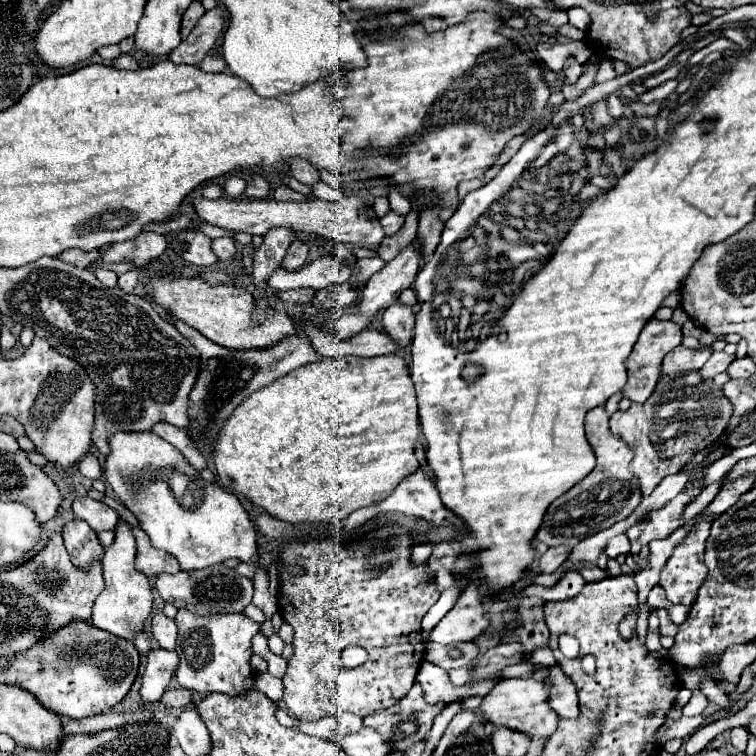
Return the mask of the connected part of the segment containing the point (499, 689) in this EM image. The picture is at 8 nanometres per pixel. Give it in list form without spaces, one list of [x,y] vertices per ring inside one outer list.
[[[503,679],[503,681],[499,681],[491,689],[491,693],[483,697],[479,711],[493,725],[507,727],[507,729],[525,733],[529,737],[547,739],[549,735],[553,735],[553,731],[557,729],[557,723],[559,723],[557,713],[549,707],[547,685],[543,681],[535,681],[535,679]]]

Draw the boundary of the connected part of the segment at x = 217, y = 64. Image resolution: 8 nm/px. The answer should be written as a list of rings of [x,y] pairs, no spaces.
[[[207,55],[197,66],[205,72],[221,73],[224,72],[226,64],[218,55]]]

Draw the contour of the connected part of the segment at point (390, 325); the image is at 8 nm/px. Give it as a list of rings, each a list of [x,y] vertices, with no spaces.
[[[393,303],[383,313],[383,327],[397,341],[399,347],[407,347],[411,343],[411,339],[413,339],[415,309],[409,307],[409,305]]]

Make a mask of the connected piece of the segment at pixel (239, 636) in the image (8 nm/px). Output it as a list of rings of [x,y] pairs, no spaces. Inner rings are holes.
[[[179,609],[175,623],[179,627],[177,637],[177,681],[183,689],[191,689],[197,693],[225,693],[225,695],[239,695],[247,689],[253,689],[255,673],[249,665],[253,655],[251,639],[259,633],[261,625],[251,621],[245,613],[231,613],[231,615],[195,615],[187,609]],[[211,645],[213,645],[213,661],[211,661]]]

